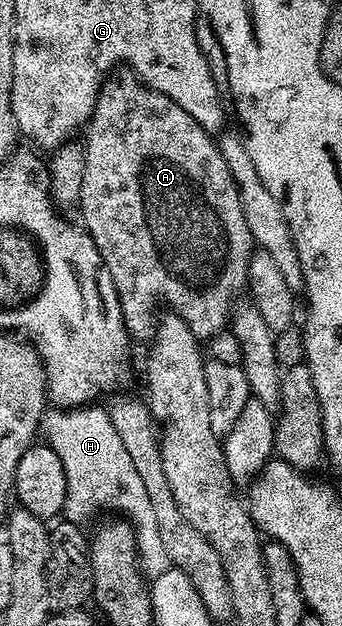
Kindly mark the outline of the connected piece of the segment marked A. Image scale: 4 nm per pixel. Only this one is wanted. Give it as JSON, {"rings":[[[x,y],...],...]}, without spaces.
{"rings":[[[119,69],[108,74],[99,88],[99,96],[90,119],[85,124],[87,143],[83,147],[85,157],[85,177],[81,177],[78,210],[83,211],[82,226],[97,245],[103,258],[103,264],[109,269],[109,277],[113,277],[113,285],[119,294],[119,304],[123,310],[123,320],[134,324],[134,319],[147,319],[155,307],[155,299],[168,303],[170,310],[183,318],[193,329],[196,339],[210,341],[214,335],[228,326],[236,306],[234,301],[239,294],[244,294],[249,273],[249,261],[253,250],[251,230],[245,221],[245,213],[241,209],[241,201],[237,193],[237,185],[229,173],[229,167],[221,157],[216,140],[196,121],[177,105],[165,93],[157,93],[139,80],[138,75],[130,69]]]}

